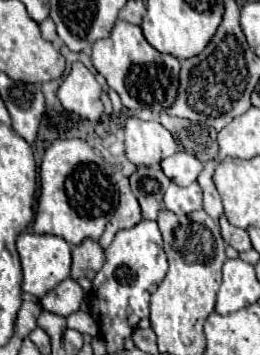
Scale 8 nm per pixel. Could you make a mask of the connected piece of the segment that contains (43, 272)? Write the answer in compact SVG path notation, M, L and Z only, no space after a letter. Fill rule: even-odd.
M25 231L17 239L17 253L21 259L23 269L23 291L41 299L51 291L57 283L69 277L71 271L71 245L57 235L37 235L31 231Z

